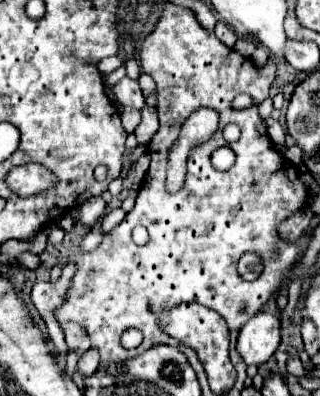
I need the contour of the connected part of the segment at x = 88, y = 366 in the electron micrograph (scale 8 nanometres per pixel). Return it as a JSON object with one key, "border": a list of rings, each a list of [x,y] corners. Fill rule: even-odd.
{"border":[[[90,348],[80,360],[78,360],[78,372],[82,378],[92,376],[98,370],[98,352],[94,348]]]}

